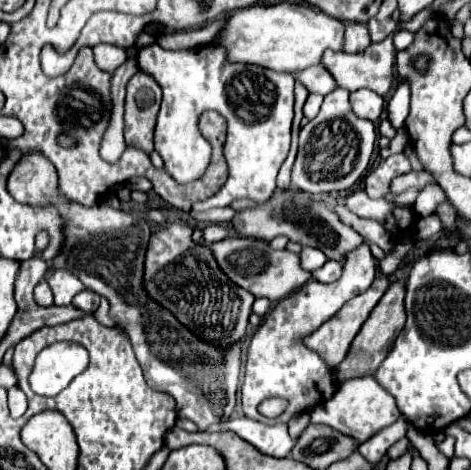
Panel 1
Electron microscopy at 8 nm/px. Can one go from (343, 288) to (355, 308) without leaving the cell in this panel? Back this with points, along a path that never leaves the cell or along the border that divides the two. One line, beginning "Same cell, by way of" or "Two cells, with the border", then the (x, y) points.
Two cells, with the border (308, 336), (317, 331), (328, 319), (331, 319), (350, 299), (365, 293), (366, 289), (369, 289), (370, 285), (374, 282), (377, 274)

